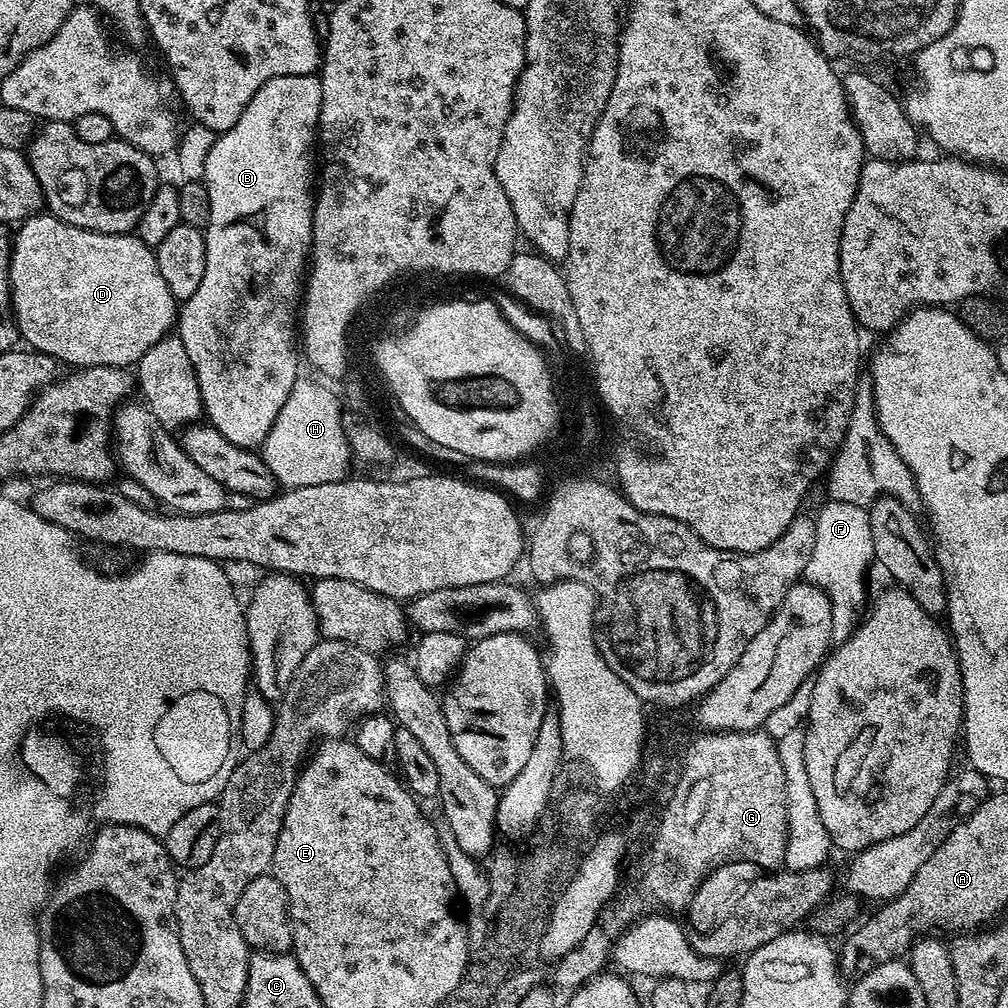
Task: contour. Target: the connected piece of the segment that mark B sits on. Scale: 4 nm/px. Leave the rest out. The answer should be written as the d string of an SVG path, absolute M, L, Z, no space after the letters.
M313 74L313 75L311 75L311 76L283 76L283 77L282 77L282 78L274 78L274 79L273 79L273 80L271 80L271 81L270 81L270 82L266 82L266 86L262 86L262 90L258 90L258 94L254 94L254 98L250 98L250 102L249 102L249 103L248 103L248 105L247 105L247 106L246 106L246 110L245 110L245 111L244 111L244 113L243 113L243 114L242 114L242 118L238 118L238 122L234 122L234 126L233 126L233 127L232 127L232 128L231 128L231 129L230 129L230 130L226 130L226 131L225 131L225 132L222 132L222 133L219 133L219 135L217 135L217 137L216 137L216 140L215 140L215 142L213 142L213 148L212 148L212 149L211 149L211 150L210 150L210 152L209 152L209 156L208 156L208 157L207 157L207 158L206 158L206 164L205 164L205 170L204 170L204 177L203 177L203 179L202 179L202 180L203 180L203 183L205 183L205 184L207 184L207 185L208 185L208 193L209 193L209 194L210 194L210 222L209 222L209 223L208 223L208 226L207 226L207 229L206 229L206 231L205 231L205 232L204 232L204 241L205 241L205 242L206 242L206 274L202 274L202 282L201 282L201 283L200 283L200 285L199 285L199 286L198 286L198 290L194 290L194 294L193 294L193 295L192 295L192 297L191 297L191 298L190 298L190 299L189 299L189 300L185 300L185 301L183 301L183 303L181 303L181 304L180 304L180 305L179 305L179 308L178 308L178 335L180 335L180 337L181 337L181 338L182 338L182 346L186 346L186 354L187 354L187 355L188 355L188 356L189 356L189 358L190 358L190 366L194 366L194 374L198 374L198 390L202 390L202 402L203 402L203 403L204 403L204 416L205 416L205 417L206 417L206 420L207 420L207 423L208 423L208 424L210 424L210 425L212 425L212 426L213 426L213 427L215 427L215 428L216 428L216 429L217 429L217 430L218 430L218 432L219 432L219 433L220 433L220 434L222 434L222 437L224 437L224 438L228 438L228 439L229 439L229 440L230 440L230 442L232 442L232 443L234 443L234 445L235 445L235 446L238 446L238 447L242 447L242 448L250 448L250 449L253 449L253 450L256 450L256 449L259 449L259 448L260 448L260 447L261 447L261 445L262 445L262 444L263 444L263 442L264 442L264 439L266 439L266 437L267 437L267 435L268 435L268 434L270 434L270 430L271 430L271 427L272 427L272 426L274 426L274 422L275 422L275 419L276 419L276 418L278 418L278 414L279 414L279 411L280 411L280 410L282 410L282 406L283 406L283 403L284 403L284 402L286 402L286 398L289 398L289 396L290 396L290 392L291 392L291 388L292 388L292 387L293 387L293 386L295 386L295 384L296 384L296 382L297 382L297 381L298 381L298 377L299 377L299 376L300 376L300 375L301 375L301 373L300 373L300 374L299 374L299 372L300 372L300 360L301 360L301 357L300 357L300 356L299 356L299 355L298 355L298 305L299 305L299 304L300 304L300 303L301 303L301 300L302 300L302 289L303 289L303 288L304 288L304 287L305 287L305 284L306 284L306 269L307 269L307 268L308 268L308 267L309 267L309 264L310 264L310 253L311 253L311 250L312 250L312 209L313 209L313 207L314 207L314 164L313 164L313 168L312 168L312 152L313 152L313 156L314 156L314 149L315 149L315 148L316 148L316 147L317 147L317 144L318 144L318 125L319 125L319 123L320 123L320 107L321 107L321 106L322 106L322 82L321 82L321 81L320 81L320 78L319 78L319 75L316 75L316 74Z

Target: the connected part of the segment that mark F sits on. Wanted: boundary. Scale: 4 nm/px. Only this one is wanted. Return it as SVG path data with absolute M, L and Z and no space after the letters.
M829 499L827 503L822 505L820 513L815 513L814 516L814 551L807 563L803 579L823 589L831 598L832 641L837 644L852 636L854 629L863 619L868 602L865 574L875 556L868 508L854 506L854 502L838 502L834 499Z

